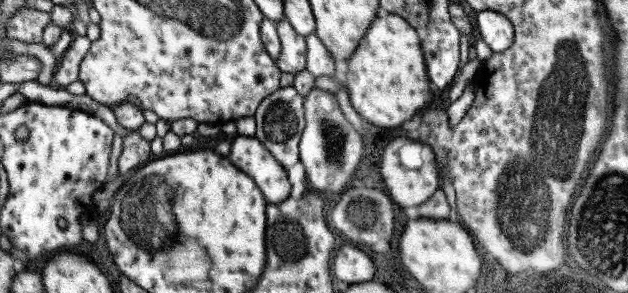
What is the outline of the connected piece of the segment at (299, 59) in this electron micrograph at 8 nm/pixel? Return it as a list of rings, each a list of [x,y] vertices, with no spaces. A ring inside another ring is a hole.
[[[285,16],[276,22],[275,29],[281,44],[280,54],[275,61],[276,66],[280,72],[293,76],[294,73],[305,69],[305,37],[296,34]]]

